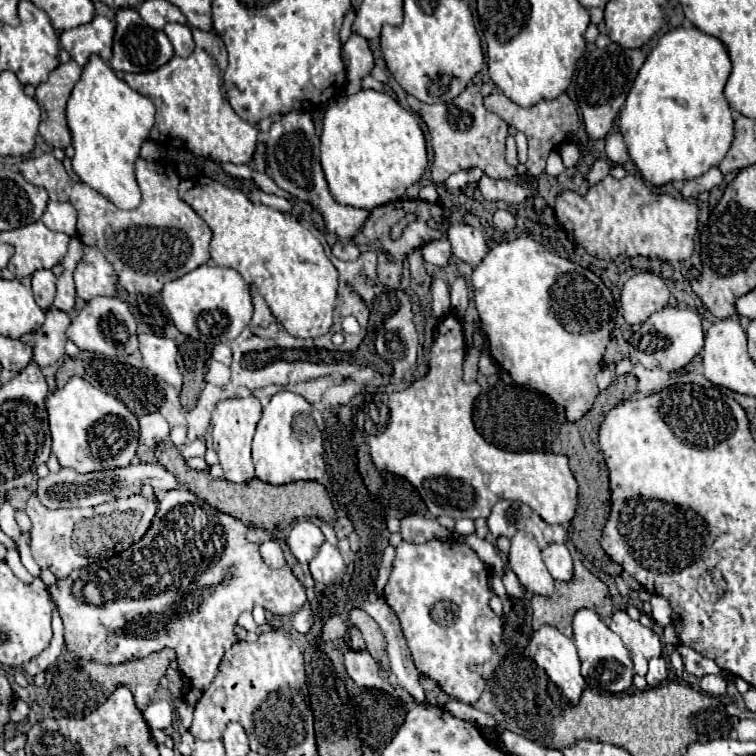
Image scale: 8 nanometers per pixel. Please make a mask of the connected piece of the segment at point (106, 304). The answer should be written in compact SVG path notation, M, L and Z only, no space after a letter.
M96 296L90 302L84 304L84 308L78 312L78 316L72 320L72 324L66 330L66 336L80 348L88 352L96 352L100 356L112 358L112 356L124 356L138 350L136 340L136 320L128 308L128 304L120 298L108 298L108 296Z

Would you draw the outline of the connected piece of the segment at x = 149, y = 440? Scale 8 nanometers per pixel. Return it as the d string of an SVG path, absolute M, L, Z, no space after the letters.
M160 412L140 416L138 424L140 424L140 438L146 446L158 446L170 434L170 426Z

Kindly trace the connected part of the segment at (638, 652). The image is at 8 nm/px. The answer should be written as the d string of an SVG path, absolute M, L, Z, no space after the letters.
M624 610L612 614L610 630L614 630L630 650L636 674L646 676L648 660L658 658L662 654L662 642L658 634L652 628L642 626L638 620L632 620Z

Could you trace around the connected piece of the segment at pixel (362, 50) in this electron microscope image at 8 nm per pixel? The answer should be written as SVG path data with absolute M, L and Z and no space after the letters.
M352 34L344 44L344 64L346 64L346 94L356 94L362 90L362 78L370 76L374 68L374 56L368 48L368 42L362 36Z

